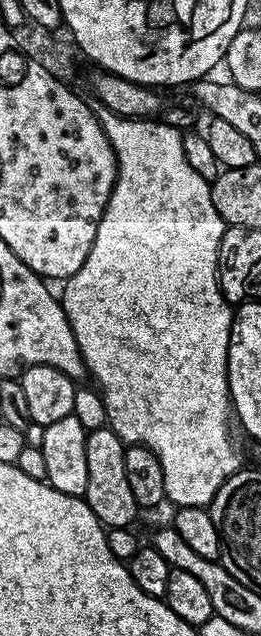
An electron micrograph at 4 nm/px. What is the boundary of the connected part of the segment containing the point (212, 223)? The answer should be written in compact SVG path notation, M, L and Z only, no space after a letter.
M101 103L93 106L98 116L104 135L108 135L108 143L116 155L118 178L114 180L114 190L106 204L104 215L100 219L100 227L96 231L96 239L92 243L92 251L88 251L88 259L84 259L84 267L76 271L63 285L60 300L68 315L68 323L76 335L76 343L82 352L87 374L92 378L104 399L106 420L109 428L121 439L122 444L143 445L151 449L160 459L160 467L164 467L164 491L166 501L174 507L209 506L210 501L220 491L226 480L243 468L244 461L230 438L230 421L232 425L232 406L230 403L230 384L228 383L228 355L230 354L230 332L234 322L235 310L232 308L222 289L218 286L218 252L220 239L227 229L220 211L216 211L216 203L212 203L210 194L211 182L204 180L188 163L186 141L183 134L161 119L139 119L121 117L108 111Z

